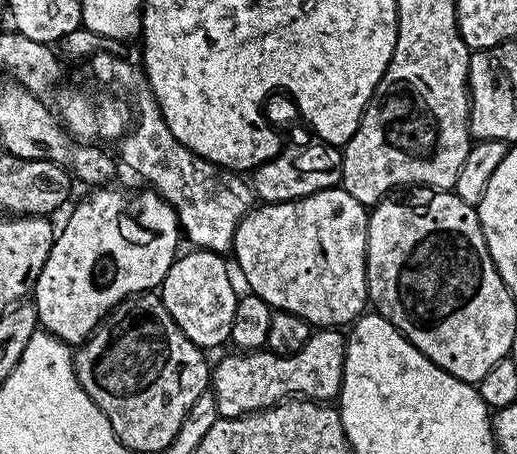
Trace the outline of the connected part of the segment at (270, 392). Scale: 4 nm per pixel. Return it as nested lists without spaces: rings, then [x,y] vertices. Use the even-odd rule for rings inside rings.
[[[323,326],[312,331],[309,342],[301,350],[291,356],[279,356],[276,352],[256,350],[254,352],[240,351],[239,356],[227,356],[219,365],[214,365],[209,381],[210,391],[217,398],[217,410],[224,420],[234,416],[245,416],[249,412],[261,412],[265,408],[274,408],[284,398],[298,394],[300,397],[316,402],[331,402],[339,395],[339,387],[343,384],[343,367],[345,366],[345,350],[347,337],[338,327]]]

